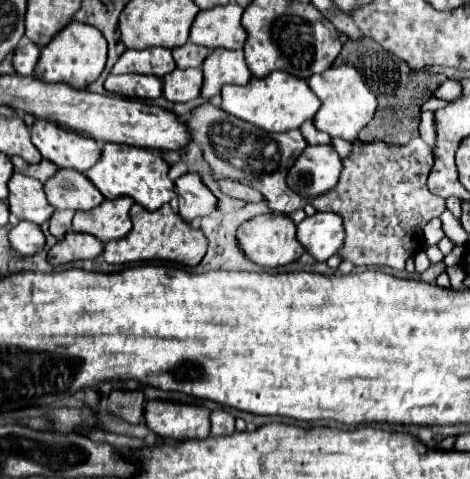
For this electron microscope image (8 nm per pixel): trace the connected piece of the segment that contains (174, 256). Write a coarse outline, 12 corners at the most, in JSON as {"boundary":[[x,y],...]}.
{"boundary":[[169,203],[133,205],[133,229],[109,241],[107,263],[201,263],[207,237]]}

